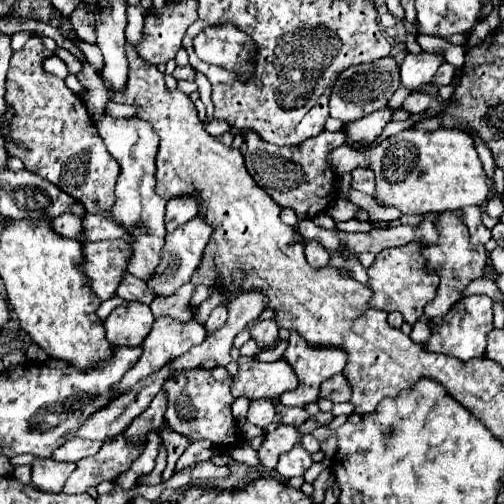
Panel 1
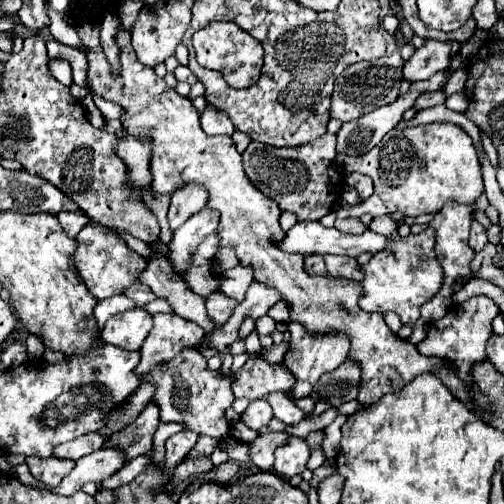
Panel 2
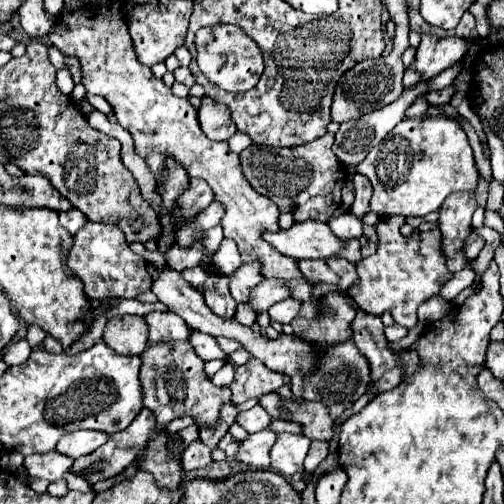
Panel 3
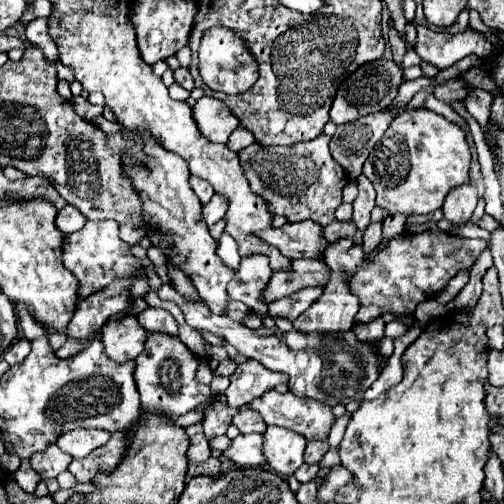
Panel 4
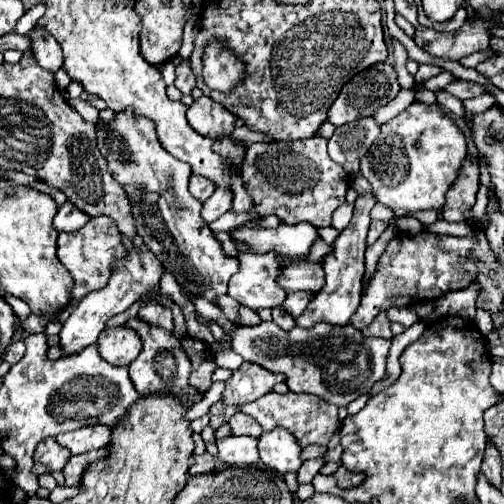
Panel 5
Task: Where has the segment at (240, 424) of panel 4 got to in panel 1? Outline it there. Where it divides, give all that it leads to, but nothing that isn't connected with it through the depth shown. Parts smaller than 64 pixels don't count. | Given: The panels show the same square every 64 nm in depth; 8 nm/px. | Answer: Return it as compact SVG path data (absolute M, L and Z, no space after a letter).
M252 400L246 420L258 428L266 428L268 424L272 424L276 420L276 410L274 404L268 400Z

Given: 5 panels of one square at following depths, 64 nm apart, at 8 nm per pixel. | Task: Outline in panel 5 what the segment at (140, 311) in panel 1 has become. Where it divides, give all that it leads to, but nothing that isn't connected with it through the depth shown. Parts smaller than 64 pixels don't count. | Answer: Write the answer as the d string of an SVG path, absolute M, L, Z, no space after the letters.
M126 326L108 328L98 336L100 356L114 366L128 366L140 354L142 340Z

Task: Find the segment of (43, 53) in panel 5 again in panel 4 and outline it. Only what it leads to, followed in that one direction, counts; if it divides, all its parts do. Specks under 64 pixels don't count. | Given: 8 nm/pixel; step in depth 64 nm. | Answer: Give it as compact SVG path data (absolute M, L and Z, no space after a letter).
M38 18L38 20L32 20L28 26L26 26L26 38L32 46L40 48L48 60L48 64L56 64L58 62L58 48L56 48L56 42L50 38L48 34L48 24L46 24L46 18Z

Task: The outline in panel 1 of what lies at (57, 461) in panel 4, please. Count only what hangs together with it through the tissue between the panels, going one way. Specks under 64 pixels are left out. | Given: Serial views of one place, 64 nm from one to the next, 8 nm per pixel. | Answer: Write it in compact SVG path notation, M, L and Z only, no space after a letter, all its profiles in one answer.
M34 458L32 466L32 486L46 492L60 492L66 478L74 472L74 462L56 462L52 458Z

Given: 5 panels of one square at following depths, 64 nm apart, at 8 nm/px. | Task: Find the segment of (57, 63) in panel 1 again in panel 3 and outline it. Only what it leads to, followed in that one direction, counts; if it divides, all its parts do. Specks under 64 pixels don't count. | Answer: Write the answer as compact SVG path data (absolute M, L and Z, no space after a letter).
M66 68L58 72L58 76L56 76L56 86L58 86L58 90L60 90L62 94L66 94L66 96L70 96L70 94L72 94L74 82L72 82L72 78L70 78L70 72L68 72Z

